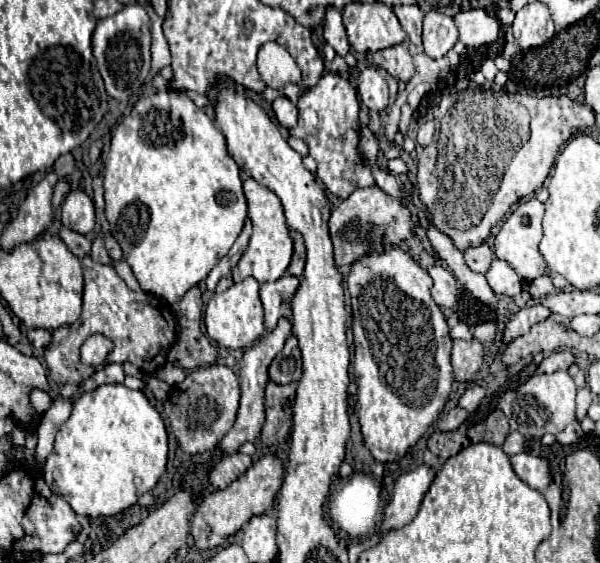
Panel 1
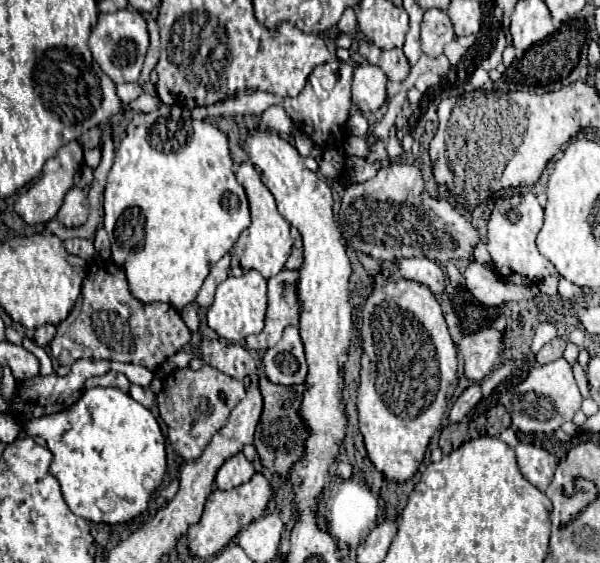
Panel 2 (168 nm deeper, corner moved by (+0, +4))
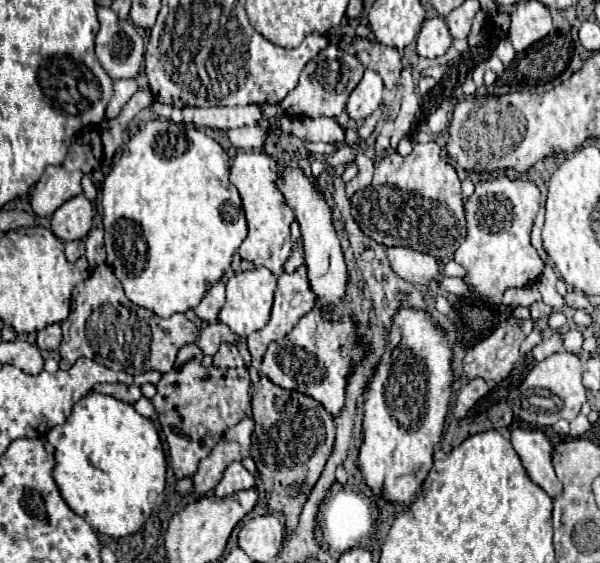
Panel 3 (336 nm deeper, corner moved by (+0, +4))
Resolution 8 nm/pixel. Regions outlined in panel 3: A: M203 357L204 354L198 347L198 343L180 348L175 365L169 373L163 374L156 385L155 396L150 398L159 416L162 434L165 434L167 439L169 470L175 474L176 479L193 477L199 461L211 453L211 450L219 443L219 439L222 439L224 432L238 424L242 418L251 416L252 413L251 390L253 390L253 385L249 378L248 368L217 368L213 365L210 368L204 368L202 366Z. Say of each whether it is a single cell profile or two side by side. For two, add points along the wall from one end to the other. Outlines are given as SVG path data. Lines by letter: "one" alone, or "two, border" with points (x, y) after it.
A: one

